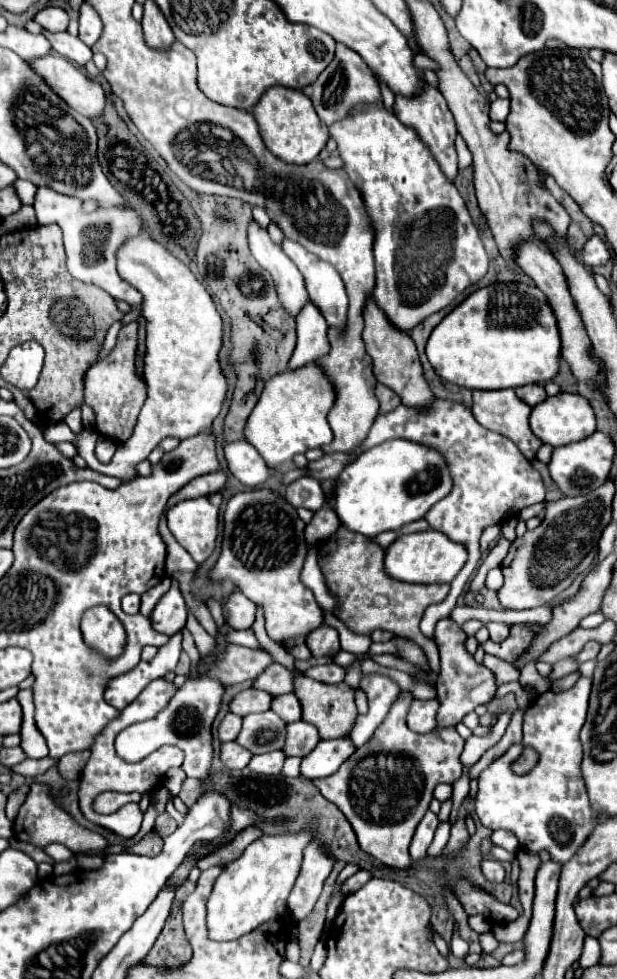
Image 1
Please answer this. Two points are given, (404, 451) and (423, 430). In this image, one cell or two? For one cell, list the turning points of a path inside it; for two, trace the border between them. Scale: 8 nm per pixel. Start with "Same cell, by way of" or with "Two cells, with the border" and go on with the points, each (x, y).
Two cells, with the border (357, 454), (361, 455), (365, 450), (373, 448), (373, 446), (399, 438), (418, 442), (419, 444), (435, 447), (435, 450), (444, 454), (453, 479)

